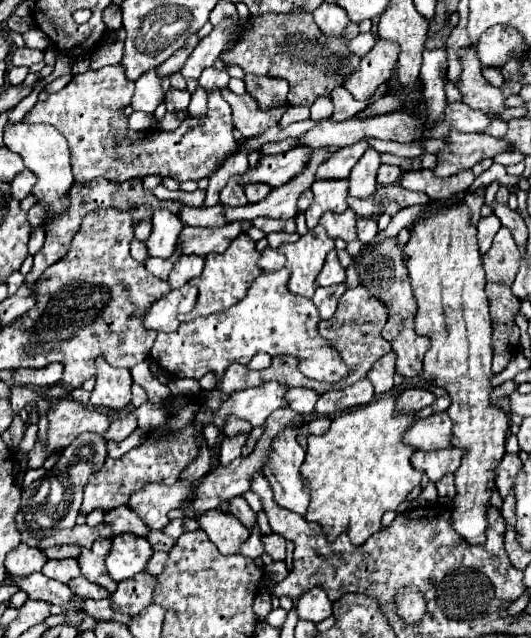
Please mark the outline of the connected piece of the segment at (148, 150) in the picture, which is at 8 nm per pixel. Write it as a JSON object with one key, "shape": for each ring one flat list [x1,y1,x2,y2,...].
{"shape":[[121,64,115,66,105,66,101,70,89,70,85,74,73,76,73,80,59,90,57,94,49,94,45,102,37,102,23,118,23,122,35,124,51,124,55,126,69,142,71,150,71,168,73,168,73,178,87,182,93,178,107,178,111,182,125,182,129,178,143,178,149,174,159,174,159,176,169,176,175,178,177,182,185,180,201,180,209,178,217,168,217,158,233,152,237,148,237,142,233,138,233,122,231,122,231,106,221,98,219,90,209,90,207,92,207,114,193,118,189,116,177,130,165,132,165,130,143,130,143,132,133,132,127,126,127,116,121,114,125,106,129,106,129,100,133,96,135,84,125,78,125,70]]}

